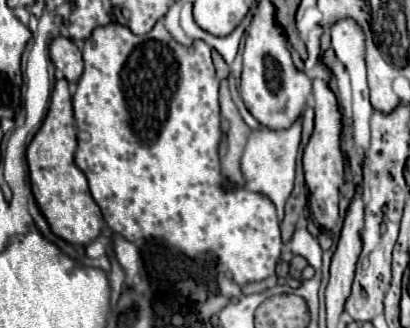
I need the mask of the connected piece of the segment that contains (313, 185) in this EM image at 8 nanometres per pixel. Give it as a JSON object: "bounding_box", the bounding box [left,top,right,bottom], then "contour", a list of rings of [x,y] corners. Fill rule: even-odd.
{"bounding_box":[304,77,344,231],"contour":[[[316,77],[312,83],[314,95],[314,133],[304,147],[304,175],[308,187],[308,207],[314,223],[322,231],[332,231],[338,221],[338,201],[340,201],[340,187],[344,185],[344,153],[342,153],[342,113],[334,91],[330,89],[328,81]]]}

